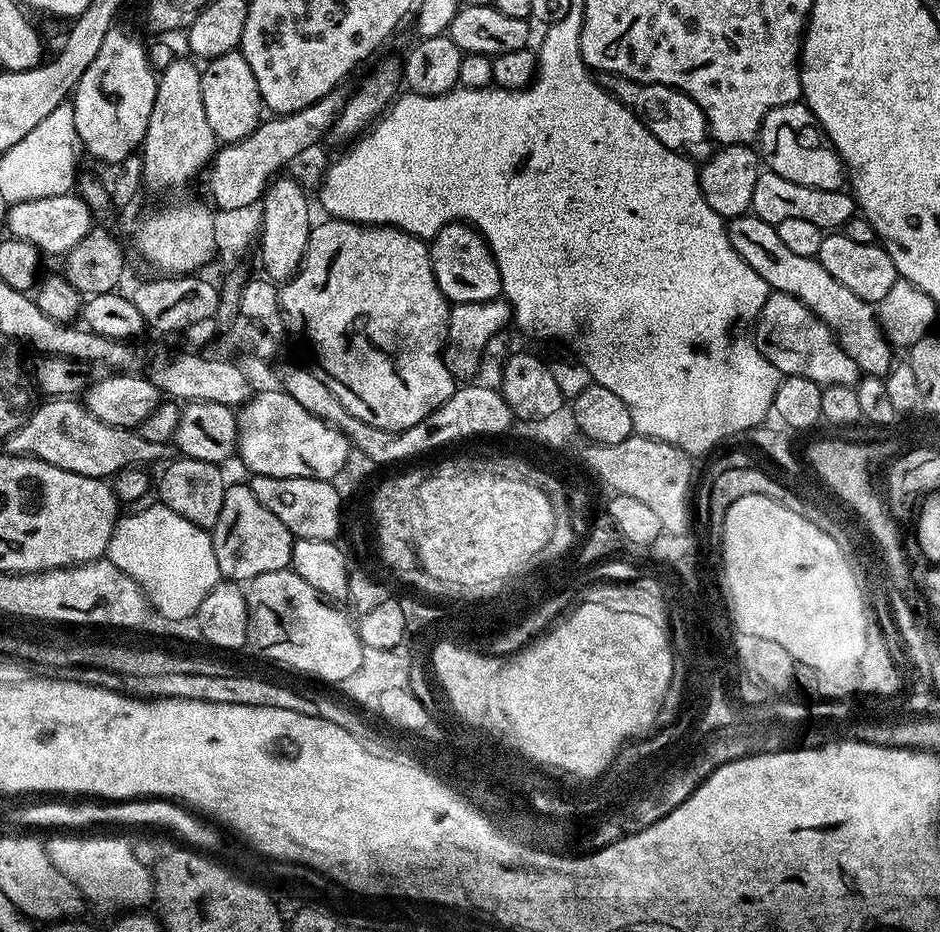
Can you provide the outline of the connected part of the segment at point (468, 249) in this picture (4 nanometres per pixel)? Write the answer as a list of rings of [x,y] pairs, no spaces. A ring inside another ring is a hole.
[[[457,222],[447,224],[430,241],[432,269],[434,278],[442,290],[442,294],[452,304],[466,302],[486,302],[497,299],[501,295],[500,271],[496,259],[483,236],[471,224]]]

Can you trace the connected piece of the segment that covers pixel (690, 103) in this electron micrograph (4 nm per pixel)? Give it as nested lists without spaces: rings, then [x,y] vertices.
[[[605,72],[602,76],[603,87],[612,95],[631,108],[632,113],[639,118],[666,146],[666,150],[674,150],[680,156],[687,156],[696,162],[703,162],[712,155],[714,141],[708,131],[708,123],[694,98],[690,98],[682,90],[671,88],[665,84],[639,84],[636,80],[628,80],[624,76],[615,76],[612,72]]]

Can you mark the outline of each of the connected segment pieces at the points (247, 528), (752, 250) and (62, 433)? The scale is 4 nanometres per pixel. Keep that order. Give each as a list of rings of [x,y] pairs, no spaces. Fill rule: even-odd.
[[[229,483],[225,487],[222,510],[218,514],[218,522],[210,529],[210,535],[214,558],[218,558],[218,570],[225,581],[245,582],[259,576],[271,577],[285,571],[292,563],[292,532],[282,526],[282,521],[275,514],[270,514],[258,498],[254,498],[254,490],[247,483]]]
[[[745,214],[731,217],[726,227],[730,246],[734,246],[738,258],[742,258],[742,262],[746,262],[746,266],[750,266],[750,270],[754,270],[754,274],[758,274],[758,278],[762,278],[771,291],[790,294],[801,300],[814,314],[818,314],[818,318],[830,326],[836,340],[850,354],[850,358],[854,358],[863,375],[887,376],[894,363],[894,345],[874,305],[858,298],[858,294],[853,294],[851,290],[846,290],[846,286],[837,282],[817,257],[802,258],[799,254],[793,254],[778,239],[775,224]]]
[[[48,398],[43,402],[41,408],[33,407],[26,423],[14,434],[10,434],[3,441],[3,451],[10,456],[33,456],[42,462],[50,462],[50,466],[58,466],[62,470],[70,470],[74,474],[82,474],[90,478],[115,477],[117,473],[124,469],[135,469],[137,466],[148,466],[151,460],[164,462],[169,459],[170,450],[168,444],[150,442],[142,438],[142,434],[134,428],[123,428],[122,426],[110,426],[102,418],[98,418],[92,413],[91,408],[83,403],[79,404],[76,398]]]

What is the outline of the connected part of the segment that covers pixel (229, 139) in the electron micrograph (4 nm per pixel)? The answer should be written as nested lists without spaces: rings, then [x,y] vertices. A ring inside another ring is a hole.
[[[240,51],[227,52],[207,61],[200,73],[200,85],[206,122],[210,122],[210,130],[214,130],[217,141],[233,144],[246,138],[262,123],[262,101],[258,82],[254,82],[254,73],[250,66],[246,66],[246,58]]]

